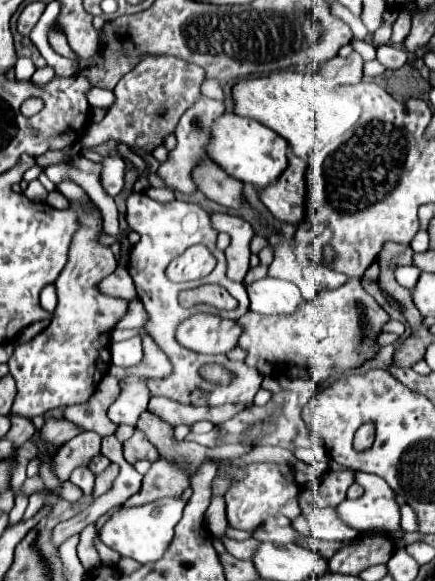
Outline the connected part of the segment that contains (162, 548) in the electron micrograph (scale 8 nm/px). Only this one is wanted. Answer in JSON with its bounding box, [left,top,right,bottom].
[100,498,186,564]

